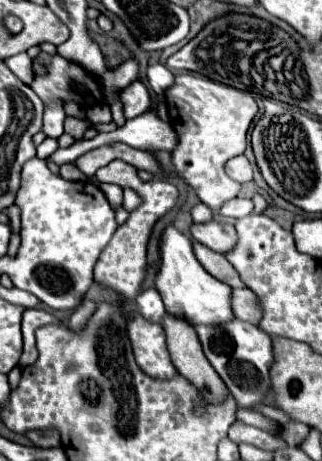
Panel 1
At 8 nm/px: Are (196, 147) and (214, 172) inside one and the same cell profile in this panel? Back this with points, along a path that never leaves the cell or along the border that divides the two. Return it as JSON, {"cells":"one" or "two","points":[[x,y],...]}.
{"cells":"one","points":[[200,161]]}

